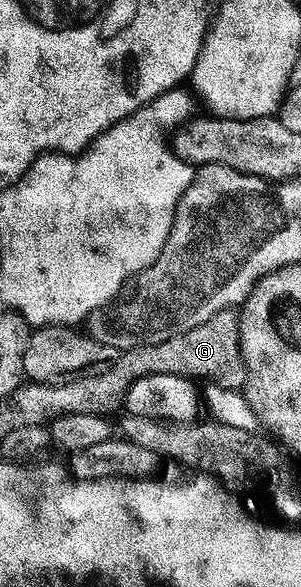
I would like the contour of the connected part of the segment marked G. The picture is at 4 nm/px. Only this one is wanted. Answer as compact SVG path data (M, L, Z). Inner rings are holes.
M224 309L211 315L211 319L207 319L205 323L199 323L199 327L191 327L191 331L176 333L171 335L171 339L163 339L159 343L135 345L132 349L124 350L113 365L103 370L94 371L84 377L77 377L73 381L65 381L62 385L41 385L41 417L46 423L50 423L57 417L68 413L113 415L117 408L120 410L124 406L125 396L131 383L147 375L179 375L197 383L216 383L223 388L240 390L245 383L245 364L242 362L239 349L237 313L233 309Z

